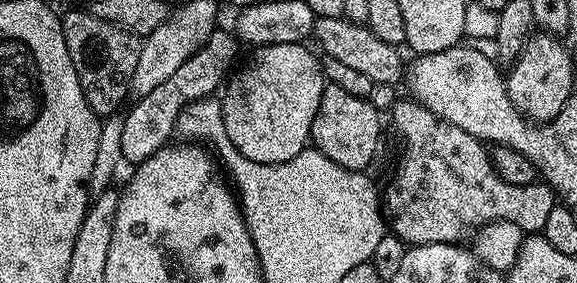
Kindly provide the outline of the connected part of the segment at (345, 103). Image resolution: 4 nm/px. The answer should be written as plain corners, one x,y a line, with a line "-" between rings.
330,83
324,84
317,115
313,115
311,141
314,148
320,149
341,167
356,171
370,170
371,160
379,149
379,136
383,133
379,117
381,110
370,99
349,95
349,91

